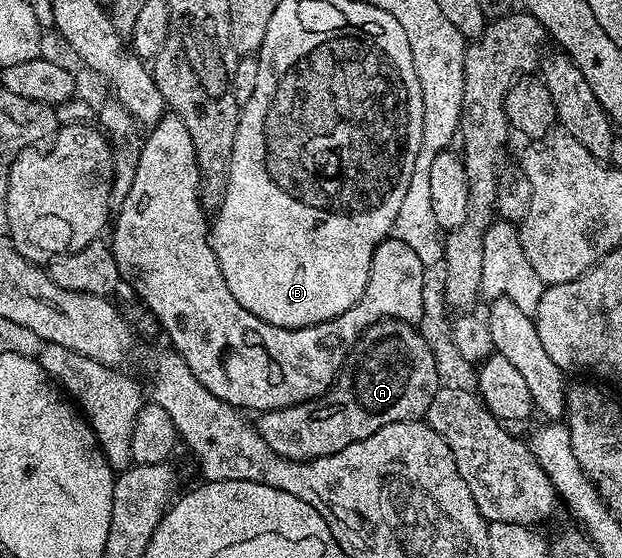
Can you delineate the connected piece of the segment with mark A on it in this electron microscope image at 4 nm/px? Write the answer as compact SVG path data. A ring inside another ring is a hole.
M382 318L366 327L363 334L359 334L354 341L338 377L325 394L313 402L302 402L299 406L279 410L263 410L257 415L256 429L260 436L264 436L264 444L268 444L272 452L293 462L311 462L320 456L332 456L332 452L340 452L340 448L356 440L364 440L364 436L372 436L372 432L376 432L376 428L384 428L384 424L425 419L428 404L432 404L432 396L436 396L440 379L434 350L418 329L417 325L395 318Z

